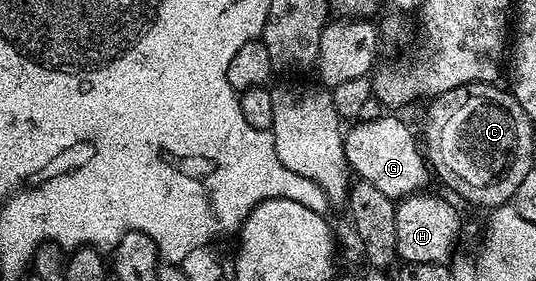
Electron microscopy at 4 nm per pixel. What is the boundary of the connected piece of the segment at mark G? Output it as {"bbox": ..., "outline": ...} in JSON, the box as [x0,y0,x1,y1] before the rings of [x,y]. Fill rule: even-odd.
{"bbox":[343,114,429,198],"outline":[[[384,114],[376,120],[359,120],[352,123],[343,138],[344,154],[348,169],[358,179],[373,182],[373,186],[377,186],[381,194],[402,198],[424,191],[428,187],[429,165],[417,143],[416,133],[414,136],[407,129],[406,122],[395,116],[398,115]]]}

